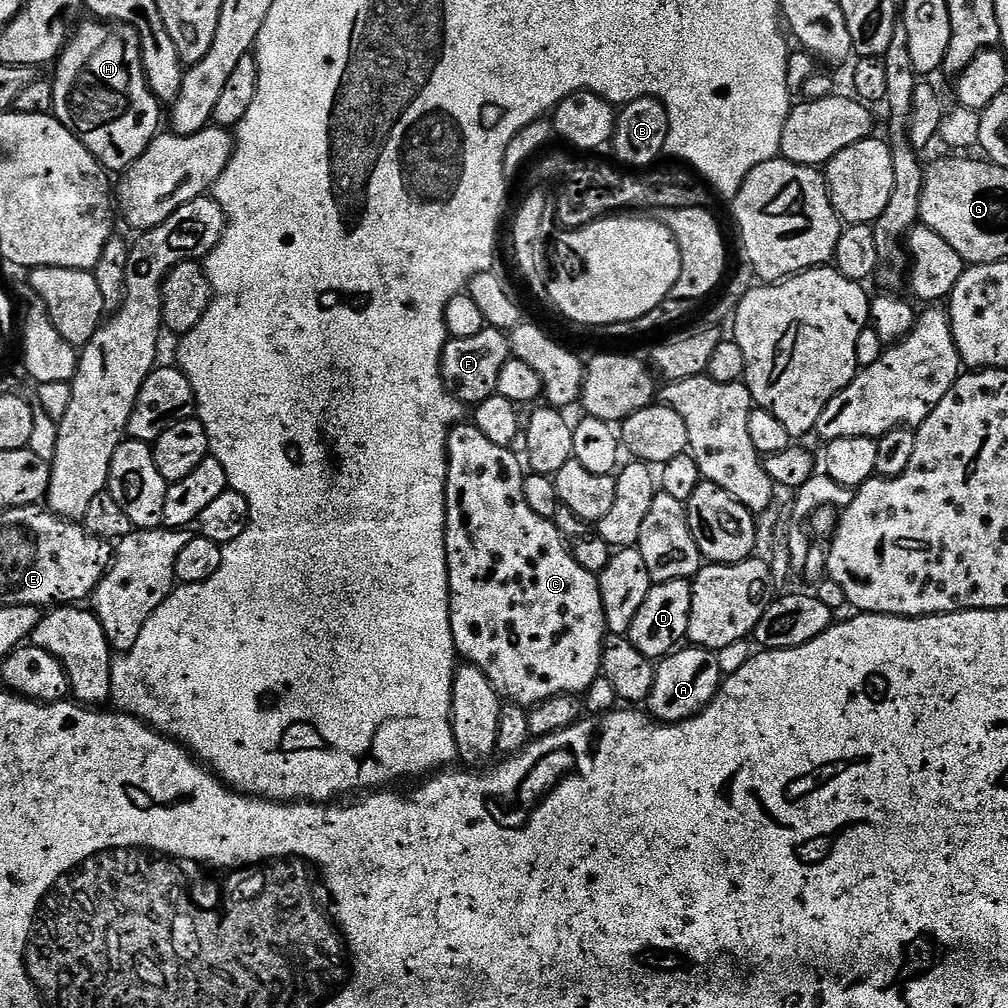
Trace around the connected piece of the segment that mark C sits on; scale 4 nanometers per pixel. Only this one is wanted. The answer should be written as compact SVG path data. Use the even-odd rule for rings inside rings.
M461 422L448 435L448 477L444 491L446 494L444 541L446 542L446 558L448 559L450 626L454 634L456 651L467 663L478 666L478 670L482 670L482 674L486 674L486 678L490 678L494 690L505 701L535 706L541 704L543 700L549 700L555 696L583 694L590 686L590 682L594 682L602 675L600 663L602 662L606 625L597 573L582 570L582 566L578 566L578 562L572 557L565 537L561 536L555 523L534 514L534 510L530 510L524 493L525 475L526 468L521 457L512 454L509 448L503 448L490 442L490 438L486 438L486 434L482 434L482 430L478 430L475 423Z

